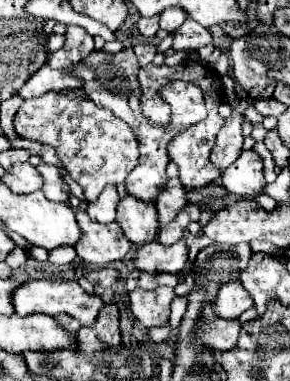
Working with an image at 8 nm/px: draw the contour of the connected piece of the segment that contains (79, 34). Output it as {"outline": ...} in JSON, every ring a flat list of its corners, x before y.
{"outline":[[67,27,67,33,65,33,67,41,65,41,65,47,55,51,49,59,49,67,51,69,69,69,69,67,77,67,85,61,87,55,93,53,93,37,81,29,81,27]]}

